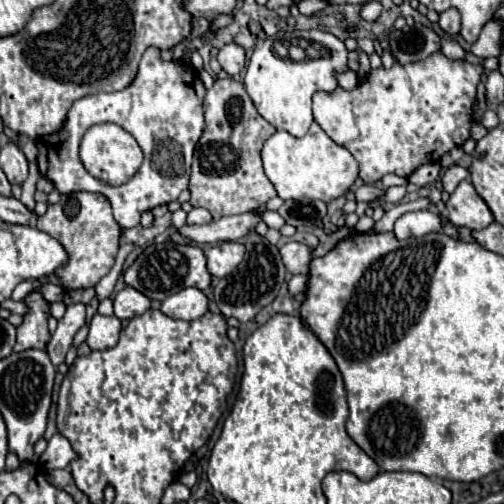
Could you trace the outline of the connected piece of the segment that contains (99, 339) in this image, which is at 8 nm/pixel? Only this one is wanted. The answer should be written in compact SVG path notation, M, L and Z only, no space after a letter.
M95 313L89 325L87 345L97 351L111 349L119 341L119 333L121 333L121 321L117 317L105 317Z

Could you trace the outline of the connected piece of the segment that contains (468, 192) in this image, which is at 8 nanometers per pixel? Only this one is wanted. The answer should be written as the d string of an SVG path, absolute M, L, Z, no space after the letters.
M461 181L445 205L449 211L447 219L457 227L469 227L473 231L479 231L495 221L491 209L477 195L475 187L469 181Z

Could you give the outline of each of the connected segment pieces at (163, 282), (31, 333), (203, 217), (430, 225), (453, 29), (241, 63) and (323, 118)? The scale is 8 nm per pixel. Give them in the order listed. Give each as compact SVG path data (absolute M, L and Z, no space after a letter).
M167 241L147 247L125 271L125 283L147 295L151 301L163 301L185 287L199 287L205 291L211 285L211 275L207 271L207 259L199 245L181 245Z
M29 295L25 303L29 305L29 313L25 315L23 323L17 327L15 351L45 349L49 339L49 329L47 329L49 303L43 299L43 295Z
M201 207L191 209L189 215L187 215L187 225L205 225L205 223L209 223L209 221L211 221L209 211L207 211L207 209L201 209Z
M413 211L405 213L395 223L395 235L397 239L409 239L409 237L423 237L433 231L441 231L443 221L437 211Z
M453 7L447 9L447 11L443 11L443 13L439 15L439 25L441 25L441 29L443 29L445 33L449 33L449 35L457 35L459 29L461 29L459 11L453 9Z
M227 43L219 49L217 61L219 61L221 69L233 77L245 67L245 51L237 43Z
M439 51L415 63L393 63L391 69L371 69L353 91L345 91L343 87L337 87L333 93L317 91L313 95L313 115L319 127L337 145L343 145L351 151L351 155L359 163L359 177L367 185L381 181L387 173L409 177L421 165L439 161L441 155L449 153L453 147L459 147L469 139L473 125L473 103L481 75L483 65L473 65L463 59L453 61Z

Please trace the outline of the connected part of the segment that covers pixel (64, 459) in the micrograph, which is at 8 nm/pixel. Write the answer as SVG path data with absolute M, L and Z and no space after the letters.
M53 435L47 443L47 449L45 453L41 455L39 463L45 467L45 469L65 469L71 459L73 459L73 449L71 445L67 443L67 439L63 439L63 435Z

